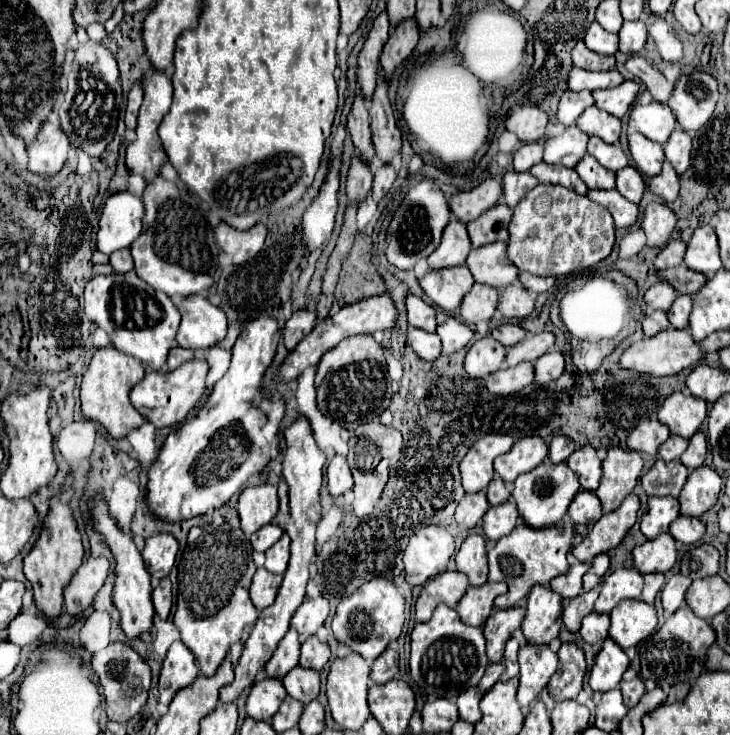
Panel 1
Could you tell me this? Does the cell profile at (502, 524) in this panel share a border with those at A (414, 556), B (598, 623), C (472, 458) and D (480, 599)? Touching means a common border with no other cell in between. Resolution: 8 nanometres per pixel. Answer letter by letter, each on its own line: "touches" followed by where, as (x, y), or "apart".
A: apart
B: apart
C: apart
D: apart

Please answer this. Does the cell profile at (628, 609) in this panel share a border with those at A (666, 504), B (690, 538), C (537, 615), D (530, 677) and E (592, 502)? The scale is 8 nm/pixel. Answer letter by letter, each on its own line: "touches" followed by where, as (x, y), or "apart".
A: apart
B: apart
C: apart
D: apart
E: apart

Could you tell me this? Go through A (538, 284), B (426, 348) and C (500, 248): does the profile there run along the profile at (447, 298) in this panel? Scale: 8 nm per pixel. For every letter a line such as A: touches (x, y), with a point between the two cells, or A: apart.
A: apart
B: apart
C: touches (471, 272)

